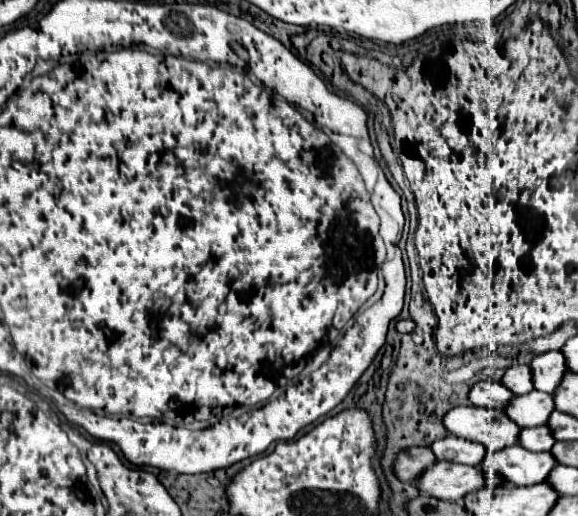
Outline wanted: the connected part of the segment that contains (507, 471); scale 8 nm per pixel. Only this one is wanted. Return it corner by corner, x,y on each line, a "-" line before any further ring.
508,446
498,452
486,454
480,468
484,474
498,474
504,482
514,486
532,486
546,480
550,470
556,466
556,460
550,452
530,452
524,448

